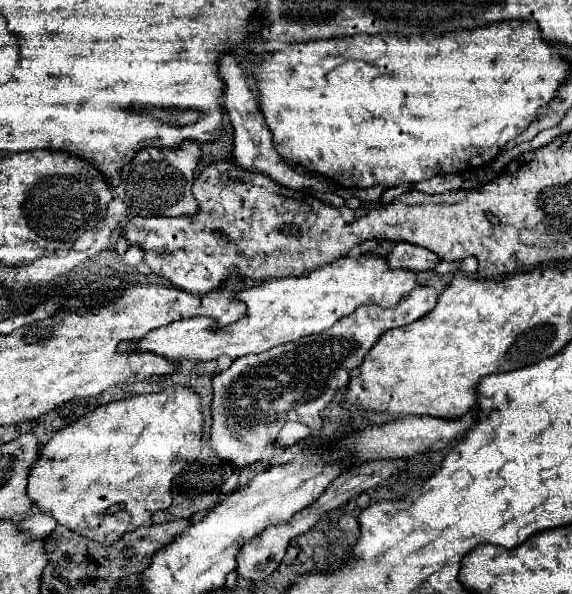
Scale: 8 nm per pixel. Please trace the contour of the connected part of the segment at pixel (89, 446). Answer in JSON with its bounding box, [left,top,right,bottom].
[28,385,202,545]

